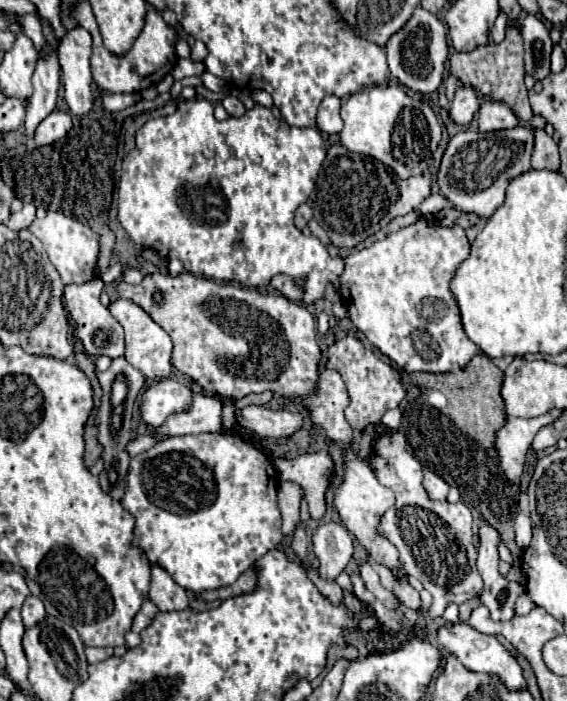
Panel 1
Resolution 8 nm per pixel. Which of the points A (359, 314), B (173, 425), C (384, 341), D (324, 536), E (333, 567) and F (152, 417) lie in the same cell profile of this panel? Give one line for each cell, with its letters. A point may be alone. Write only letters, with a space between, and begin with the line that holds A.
A C
B
D E
F

